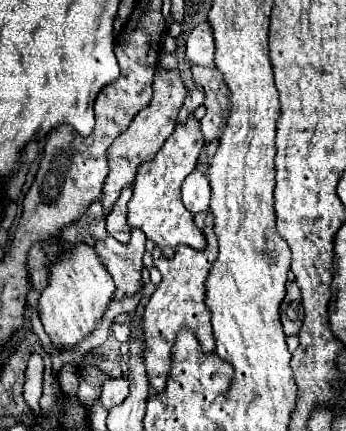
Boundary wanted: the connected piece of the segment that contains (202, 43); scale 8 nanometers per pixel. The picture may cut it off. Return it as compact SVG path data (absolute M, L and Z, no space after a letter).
M201 22L191 30L185 46L187 46L187 56L193 64L205 66L205 68L215 68L215 64L213 64L213 52L215 52L213 32L207 22Z

